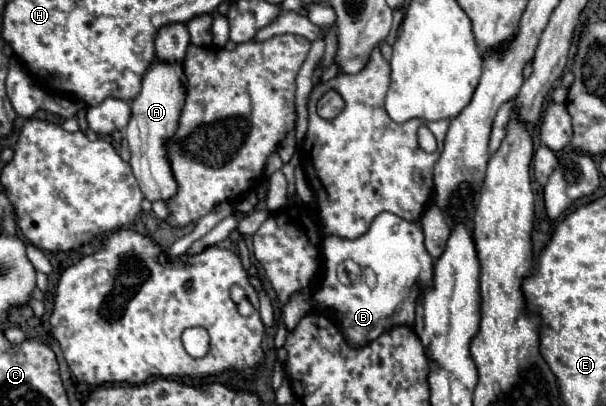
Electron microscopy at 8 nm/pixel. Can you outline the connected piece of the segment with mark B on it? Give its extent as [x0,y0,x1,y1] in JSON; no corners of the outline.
[313,212,433,346]

